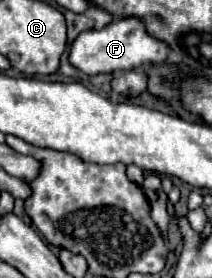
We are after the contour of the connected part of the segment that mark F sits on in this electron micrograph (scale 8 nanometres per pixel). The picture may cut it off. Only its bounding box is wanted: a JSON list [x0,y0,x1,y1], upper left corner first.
[68,18,168,74]

